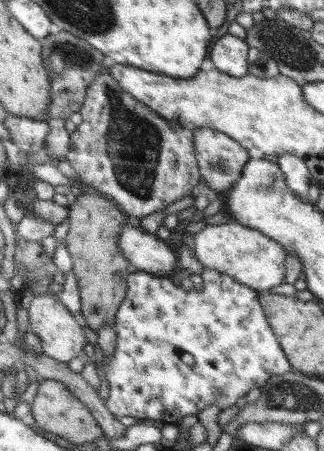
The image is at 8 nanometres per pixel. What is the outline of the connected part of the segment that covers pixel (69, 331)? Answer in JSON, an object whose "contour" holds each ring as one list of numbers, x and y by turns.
{"contour":[[52,293,34,296,28,308,28,316,28,330,34,332,40,338,44,355,64,363,80,356,82,346,84,346,84,332,74,322,74,316,72,316,72,311,68,307,62,306,62,304,52,304]]}

